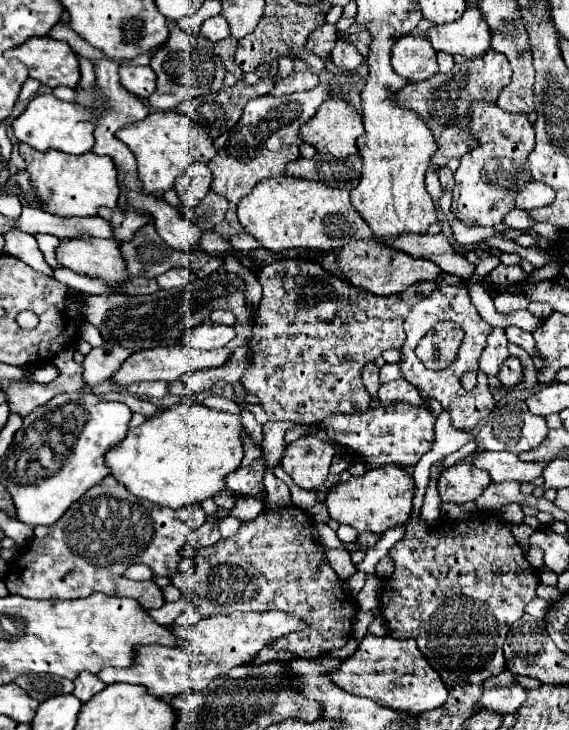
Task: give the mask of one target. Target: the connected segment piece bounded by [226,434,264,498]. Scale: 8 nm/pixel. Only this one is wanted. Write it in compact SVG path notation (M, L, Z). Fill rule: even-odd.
M244 434L246 454L242 458L242 466L226 478L226 488L236 496L254 496L260 498L262 492L262 476L264 476L264 458L262 450L252 444L252 440Z

